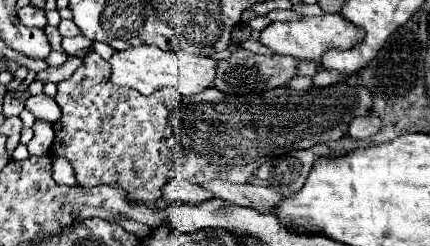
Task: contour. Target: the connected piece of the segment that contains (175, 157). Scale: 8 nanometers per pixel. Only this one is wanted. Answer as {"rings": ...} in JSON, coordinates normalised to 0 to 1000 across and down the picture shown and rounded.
{"rings":[[[221,211],[193,236],[193,268],[174,301],[133,341],[133,423],[147,439],[137,496],[119,504],[128,569],[114,634],[147,634],[170,667],[179,740],[188,756],[272,748],[305,813],[351,829],[370,813],[374,764],[398,724],[426,724],[449,748],[477,748],[514,724],[547,748],[574,748],[593,724],[593,691],[621,659],[621,642],[667,626],[667,602],[714,610],[733,585],[760,585],[807,545],[812,496],[826,472],[858,472],[867,439],[867,390],[853,358],[798,341],[770,341],[756,358],[719,358],[709,374],[677,358],[640,358],[579,390],[523,382],[505,358],[481,358],[472,382],[426,398],[402,358],[379,358],[351,390],[333,390],[295,350],[267,350],[253,333],[253,260]]]}

